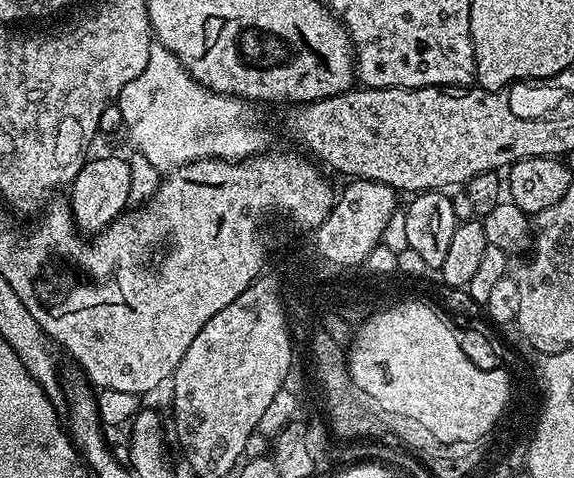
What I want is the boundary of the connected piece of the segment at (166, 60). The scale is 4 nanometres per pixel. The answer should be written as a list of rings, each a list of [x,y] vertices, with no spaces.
[[[152,45],[149,64],[141,71],[137,80],[129,80],[125,88],[121,88],[117,104],[121,108],[123,125],[126,134],[132,138],[137,149],[143,153],[143,158],[155,170],[170,172],[179,166],[196,162],[199,158],[225,158],[238,160],[250,158],[252,154],[262,154],[268,149],[271,134],[262,130],[257,123],[251,122],[255,118],[252,103],[234,98],[231,94],[218,94],[206,90],[184,66],[179,63],[177,56],[165,47]]]

